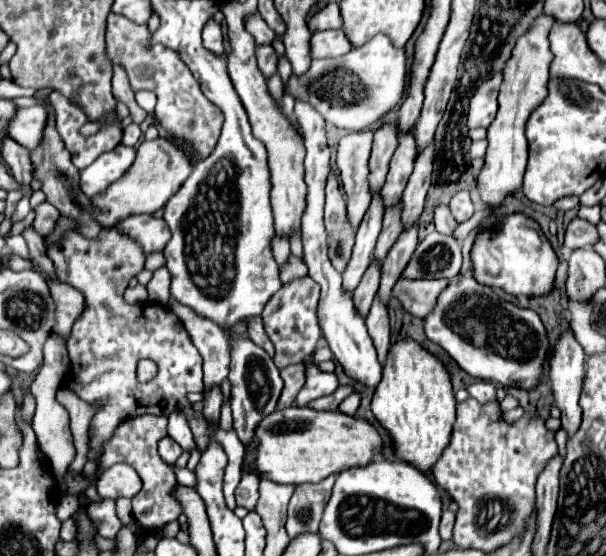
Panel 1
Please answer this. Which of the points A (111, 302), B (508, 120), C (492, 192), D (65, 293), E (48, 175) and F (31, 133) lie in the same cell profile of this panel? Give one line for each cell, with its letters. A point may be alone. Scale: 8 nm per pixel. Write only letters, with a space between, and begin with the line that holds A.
A
B C
D
E
F

